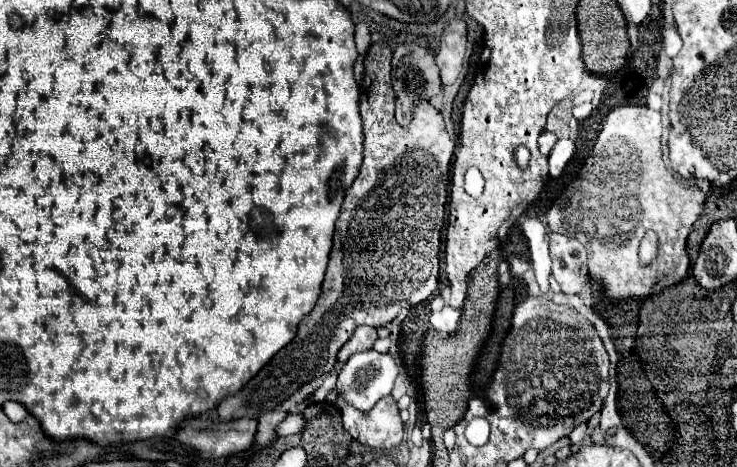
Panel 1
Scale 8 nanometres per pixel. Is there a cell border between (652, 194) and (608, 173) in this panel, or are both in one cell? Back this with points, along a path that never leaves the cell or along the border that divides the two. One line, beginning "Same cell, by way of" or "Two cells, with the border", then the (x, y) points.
Same cell, by way of (627, 192)

